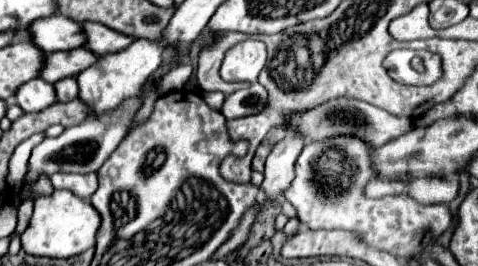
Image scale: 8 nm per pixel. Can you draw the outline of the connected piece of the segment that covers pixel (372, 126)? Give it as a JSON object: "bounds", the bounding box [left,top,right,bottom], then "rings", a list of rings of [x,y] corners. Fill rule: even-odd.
{"bounds":[290,98,412,148],"rings":[[[346,98],[330,100],[310,112],[302,112],[302,116],[290,116],[290,124],[292,128],[302,128],[302,132],[306,132],[306,142],[322,140],[322,136],[332,136],[338,132],[354,132],[354,136],[362,136],[362,140],[366,140],[374,148],[412,130],[412,120],[408,118],[396,118],[378,106],[364,104],[360,100],[346,100]]]}

